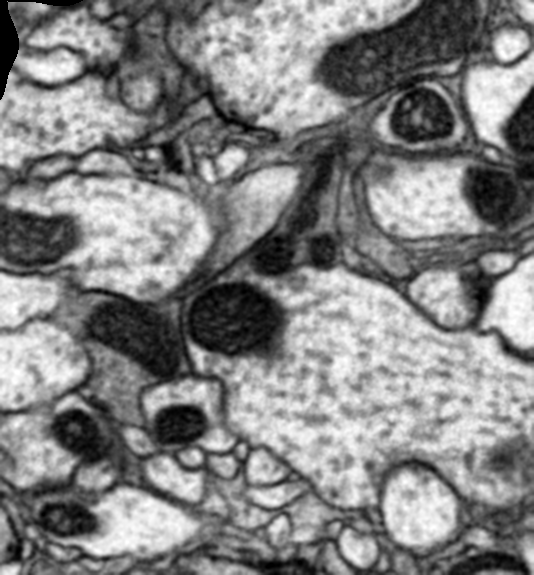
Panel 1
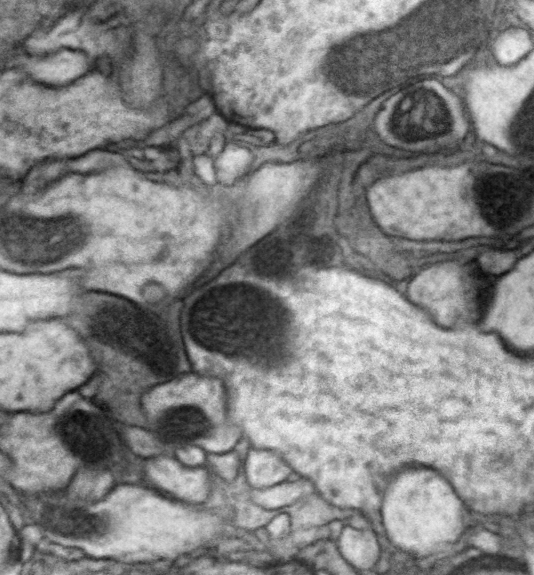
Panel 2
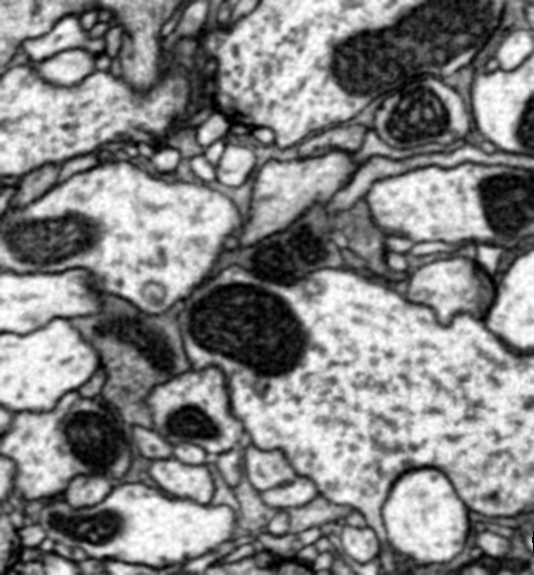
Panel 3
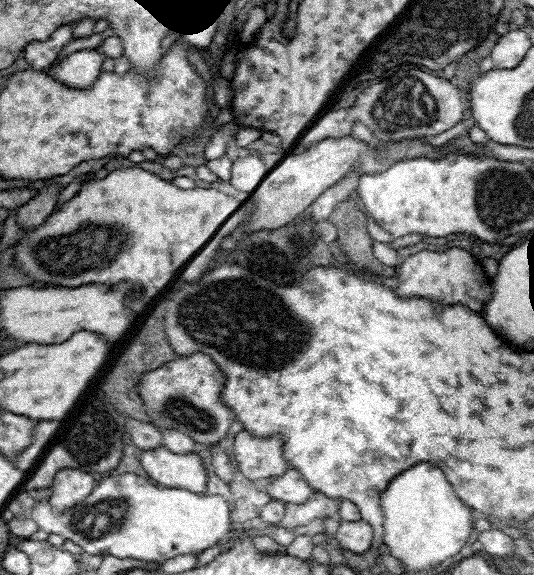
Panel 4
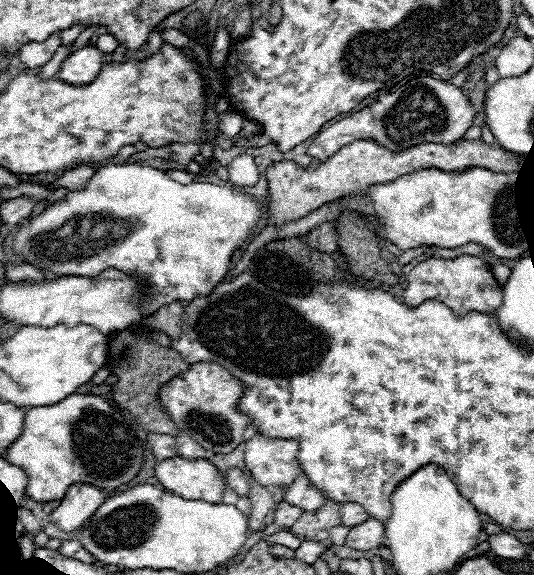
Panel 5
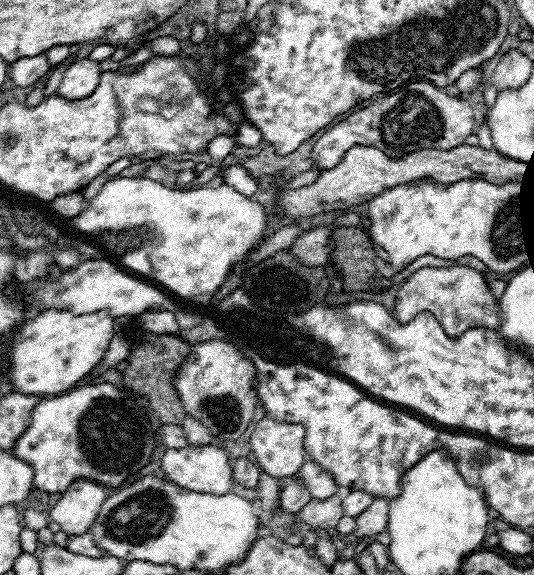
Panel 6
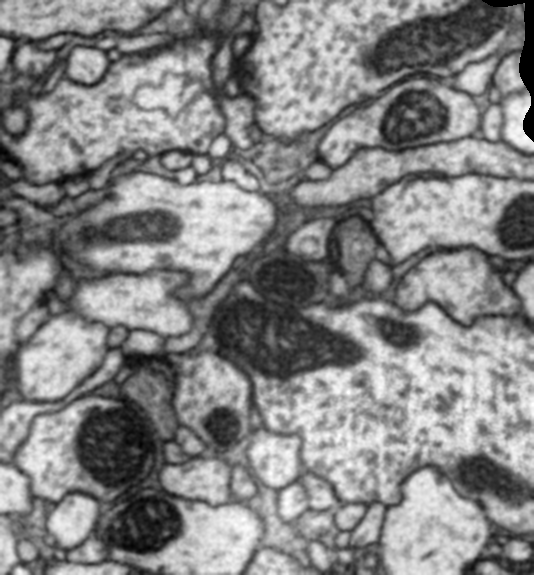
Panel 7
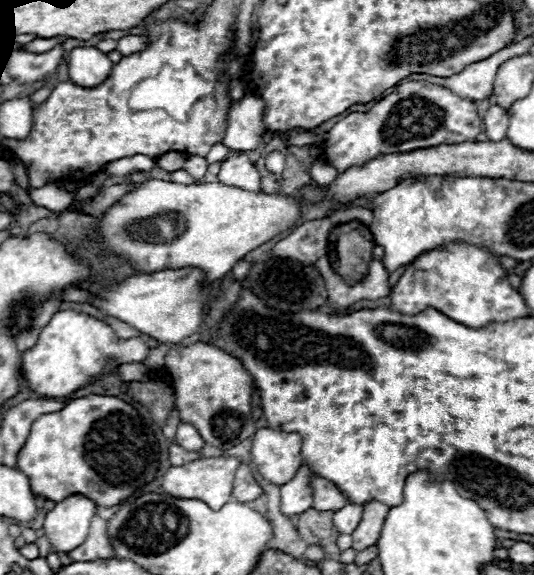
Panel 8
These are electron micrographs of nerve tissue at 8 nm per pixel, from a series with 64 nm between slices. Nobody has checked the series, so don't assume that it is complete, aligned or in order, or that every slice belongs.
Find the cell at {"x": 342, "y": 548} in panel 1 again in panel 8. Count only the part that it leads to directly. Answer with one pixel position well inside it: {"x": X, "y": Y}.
{"x": 367, "y": 535}

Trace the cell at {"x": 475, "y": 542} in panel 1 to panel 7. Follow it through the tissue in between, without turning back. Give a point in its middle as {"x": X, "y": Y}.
{"x": 518, "y": 551}

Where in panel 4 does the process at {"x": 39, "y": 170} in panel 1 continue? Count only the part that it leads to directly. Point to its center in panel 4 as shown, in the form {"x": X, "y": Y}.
{"x": 34, "y": 214}

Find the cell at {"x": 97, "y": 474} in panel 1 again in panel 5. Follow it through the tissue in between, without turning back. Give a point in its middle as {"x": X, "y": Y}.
{"x": 82, "y": 499}

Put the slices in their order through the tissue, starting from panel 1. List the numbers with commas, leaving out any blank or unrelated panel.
1, 2, 3, 4, 5, 6, 7, 8

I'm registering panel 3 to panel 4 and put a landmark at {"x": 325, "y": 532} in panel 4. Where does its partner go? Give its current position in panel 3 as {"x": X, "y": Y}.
{"x": 332, "y": 537}

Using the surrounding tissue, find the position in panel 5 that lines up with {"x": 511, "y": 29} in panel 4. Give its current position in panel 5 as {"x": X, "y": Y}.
{"x": 516, "y": 33}

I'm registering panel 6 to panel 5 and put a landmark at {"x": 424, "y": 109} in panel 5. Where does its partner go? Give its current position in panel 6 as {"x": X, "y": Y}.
{"x": 421, "y": 116}

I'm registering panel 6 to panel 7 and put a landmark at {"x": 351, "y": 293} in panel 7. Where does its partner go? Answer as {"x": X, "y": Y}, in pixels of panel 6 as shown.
{"x": 346, "y": 303}

